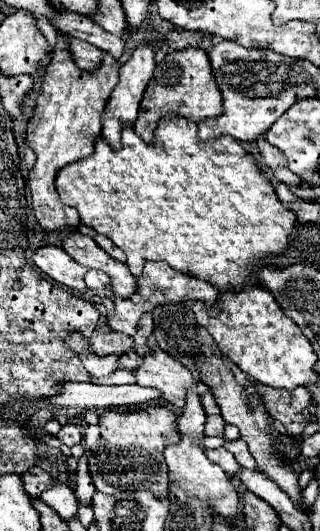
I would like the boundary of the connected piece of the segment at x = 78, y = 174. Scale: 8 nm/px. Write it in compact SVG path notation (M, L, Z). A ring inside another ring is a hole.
M170 114L158 122L152 144L136 136L132 124L124 124L120 150L112 150L102 136L96 138L94 150L86 160L68 164L58 172L56 190L64 204L78 210L84 226L108 236L124 250L128 268L136 278L142 274L144 260L164 260L180 272L192 272L196 278L214 284L222 294L226 290L240 290L260 260L286 250L296 214L282 206L272 184L256 166L254 156L234 138L220 136L214 142L204 142L196 136L194 122Z

